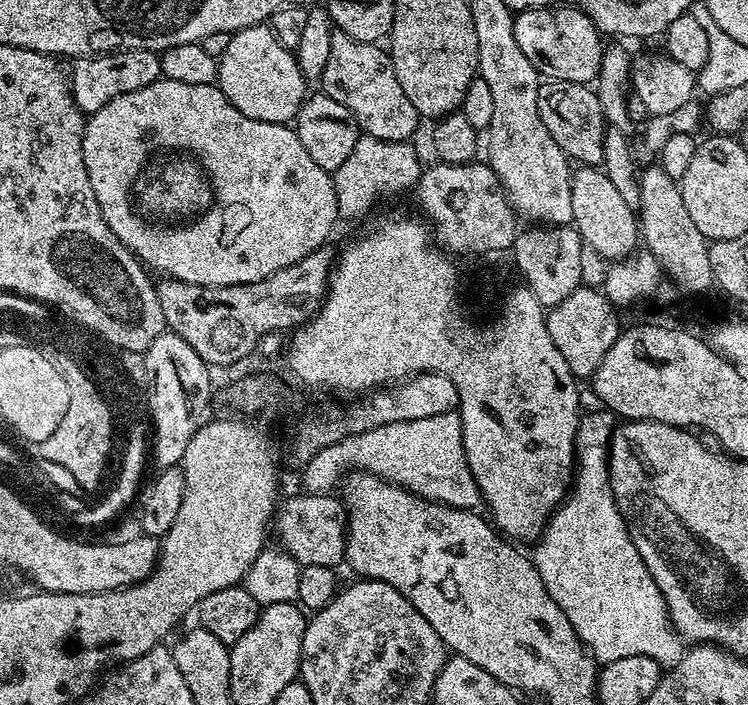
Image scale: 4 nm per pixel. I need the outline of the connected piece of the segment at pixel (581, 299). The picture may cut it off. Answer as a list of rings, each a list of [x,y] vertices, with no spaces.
[[[581,286],[570,294],[570,298],[562,298],[553,308],[547,309],[548,329],[554,346],[558,346],[558,354],[566,358],[566,366],[577,378],[591,378],[598,370],[602,358],[614,346],[620,336],[622,323],[616,317],[617,305],[611,304],[599,287]]]

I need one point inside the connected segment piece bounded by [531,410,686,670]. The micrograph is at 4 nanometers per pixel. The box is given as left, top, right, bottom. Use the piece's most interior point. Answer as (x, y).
(591, 567)

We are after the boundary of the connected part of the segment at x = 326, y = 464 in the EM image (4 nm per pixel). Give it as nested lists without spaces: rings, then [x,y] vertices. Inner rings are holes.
[[[459,411],[446,414],[434,414],[434,418],[414,418],[414,422],[390,422],[386,426],[378,426],[374,430],[366,430],[362,434],[354,434],[318,450],[308,464],[303,465],[300,484],[305,493],[328,494],[336,483],[343,481],[353,470],[369,472],[381,476],[390,484],[396,484],[421,496],[423,500],[437,500],[451,508],[467,508],[476,510],[481,507],[480,491],[474,482],[474,474],[466,462],[466,450],[462,442],[462,422]]]

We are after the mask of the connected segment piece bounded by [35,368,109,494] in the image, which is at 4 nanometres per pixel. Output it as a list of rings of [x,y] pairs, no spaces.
[[[76,368],[68,372],[64,381],[70,390],[70,402],[66,406],[66,414],[62,414],[62,422],[58,422],[58,430],[54,430],[50,438],[39,441],[35,448],[40,460],[70,470],[78,486],[89,494],[99,486],[104,471],[109,467],[105,461],[105,453],[109,452],[108,412],[104,412],[104,404],[100,404],[100,396],[92,392],[91,386],[84,381],[84,376],[80,376],[80,372],[76,372]]]

